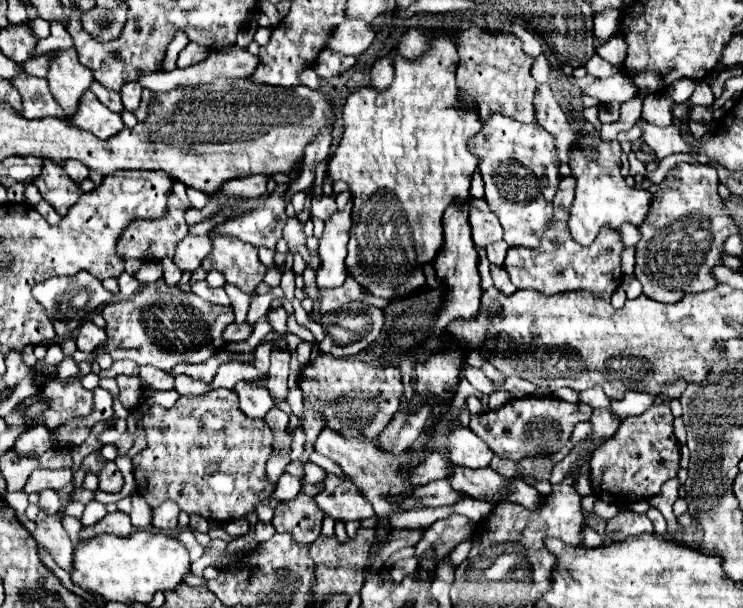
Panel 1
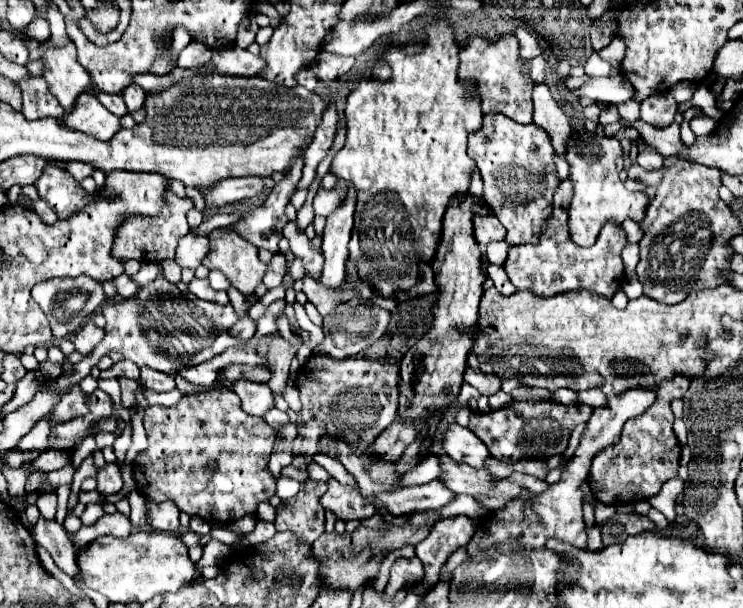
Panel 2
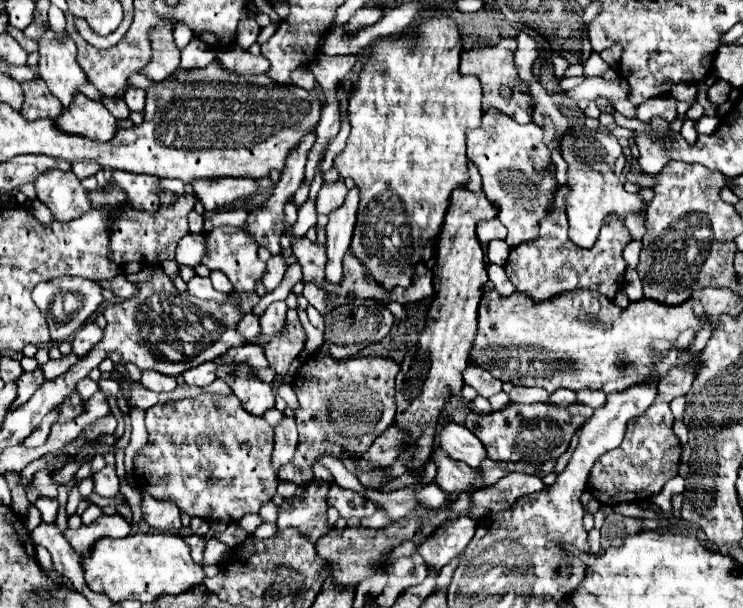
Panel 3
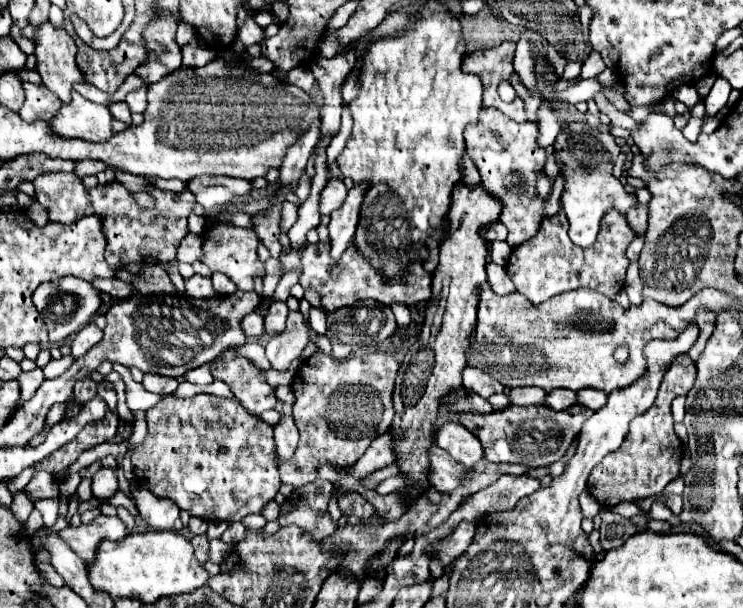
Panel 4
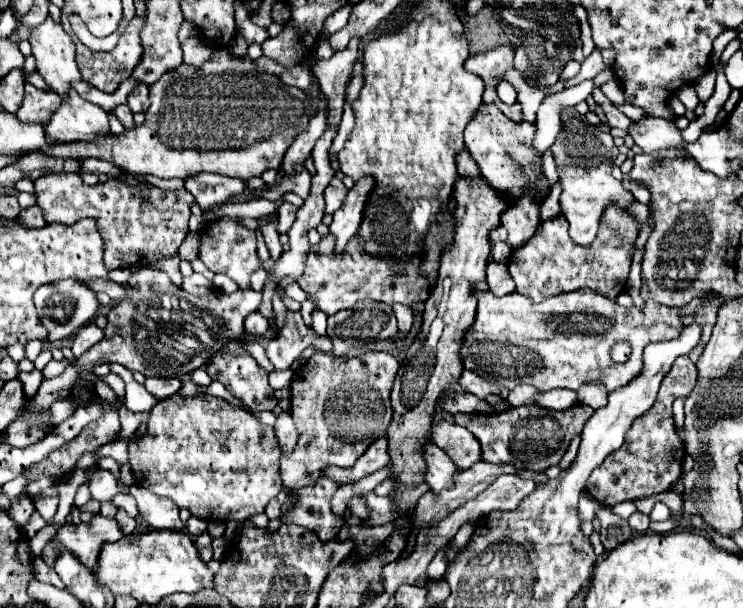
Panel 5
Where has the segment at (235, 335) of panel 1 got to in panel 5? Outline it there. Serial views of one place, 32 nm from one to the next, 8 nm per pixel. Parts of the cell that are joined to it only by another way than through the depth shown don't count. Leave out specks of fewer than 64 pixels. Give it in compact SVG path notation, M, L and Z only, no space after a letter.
M252 312L244 320L244 330L252 336L262 336L268 332L268 320L260 312Z

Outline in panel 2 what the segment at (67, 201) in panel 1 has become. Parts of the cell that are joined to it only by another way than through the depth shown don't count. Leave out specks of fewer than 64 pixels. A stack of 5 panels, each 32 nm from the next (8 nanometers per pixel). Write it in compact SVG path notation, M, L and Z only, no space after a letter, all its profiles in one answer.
M52 164L44 168L42 176L36 180L36 188L40 198L50 204L58 218L70 216L80 204L84 204L84 196L90 196L66 170Z

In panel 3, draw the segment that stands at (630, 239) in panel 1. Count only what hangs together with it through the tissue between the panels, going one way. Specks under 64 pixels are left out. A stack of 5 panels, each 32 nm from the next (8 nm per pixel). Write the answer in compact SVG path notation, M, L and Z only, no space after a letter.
M628 216L628 220L624 220L632 240L642 240L644 234L644 216Z

